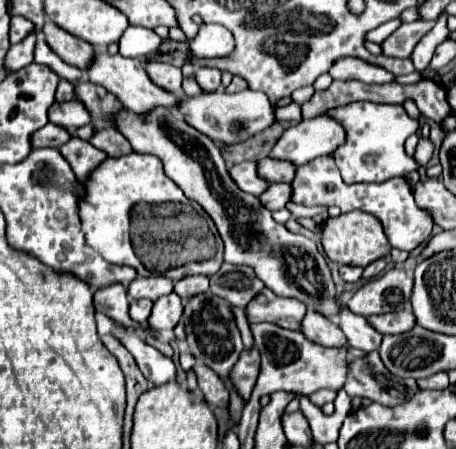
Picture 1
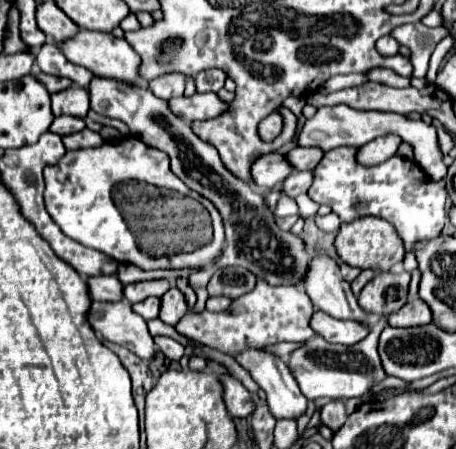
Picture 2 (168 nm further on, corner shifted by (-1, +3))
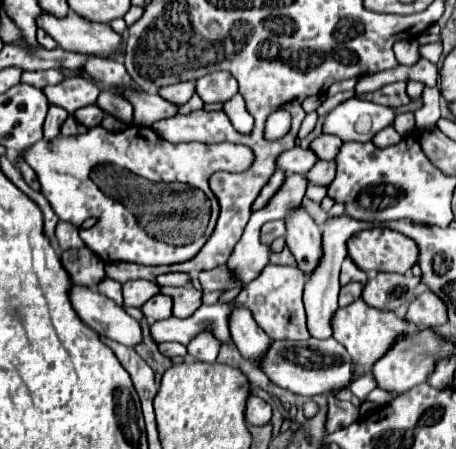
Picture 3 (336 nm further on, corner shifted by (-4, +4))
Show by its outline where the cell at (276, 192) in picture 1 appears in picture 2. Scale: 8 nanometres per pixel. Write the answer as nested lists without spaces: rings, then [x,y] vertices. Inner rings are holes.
[[[293,172],[283,182],[281,192],[289,198],[297,198],[299,194],[305,194],[309,186],[311,186],[311,172]]]

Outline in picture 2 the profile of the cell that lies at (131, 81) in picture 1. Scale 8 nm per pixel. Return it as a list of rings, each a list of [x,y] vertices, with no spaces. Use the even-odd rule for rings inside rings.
[[[81,30],[75,38],[71,38],[63,44],[63,54],[67,56],[69,62],[91,70],[93,76],[97,76],[97,78],[109,78],[109,80],[131,84],[131,86],[137,86],[137,82],[141,78],[139,76],[139,66],[141,66],[139,54],[135,50],[131,50],[127,40],[119,40],[113,34]]]

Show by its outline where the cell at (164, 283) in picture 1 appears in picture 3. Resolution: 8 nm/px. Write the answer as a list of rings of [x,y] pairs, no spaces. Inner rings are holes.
[[[126,281],[122,285],[124,293],[124,307],[142,307],[148,299],[160,293],[158,285],[154,281]]]

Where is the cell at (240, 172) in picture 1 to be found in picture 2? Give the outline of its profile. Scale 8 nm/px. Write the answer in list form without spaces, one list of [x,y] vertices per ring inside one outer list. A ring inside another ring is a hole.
[[[263,154],[251,164],[251,178],[257,186],[273,188],[281,186],[283,180],[293,172],[293,166],[287,166],[287,160],[281,154]]]

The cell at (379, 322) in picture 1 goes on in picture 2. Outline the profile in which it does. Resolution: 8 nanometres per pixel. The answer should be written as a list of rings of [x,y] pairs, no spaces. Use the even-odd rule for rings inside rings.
[[[415,300],[415,302],[407,302],[399,312],[393,312],[387,316],[387,324],[389,326],[421,326],[421,324],[429,324],[431,322],[431,310],[423,300]]]

